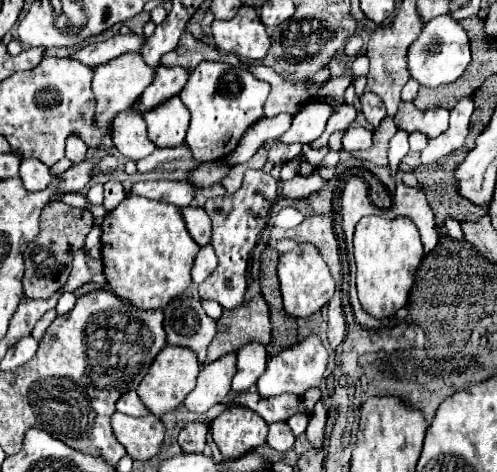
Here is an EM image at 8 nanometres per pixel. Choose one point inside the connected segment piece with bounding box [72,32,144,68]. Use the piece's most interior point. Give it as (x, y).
(94, 54)

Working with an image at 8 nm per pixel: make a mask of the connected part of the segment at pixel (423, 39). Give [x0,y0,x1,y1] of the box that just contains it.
[408,16,470,88]

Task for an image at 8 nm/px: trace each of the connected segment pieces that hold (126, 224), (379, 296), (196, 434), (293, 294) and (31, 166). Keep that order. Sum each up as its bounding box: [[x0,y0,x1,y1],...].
[[102,196,200,308],[354,216,424,318],[178,422,208,454],[278,244,334,318],[20,158,52,192]]

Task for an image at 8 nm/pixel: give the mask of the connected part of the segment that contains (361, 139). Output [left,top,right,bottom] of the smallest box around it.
[342,128,372,154]

